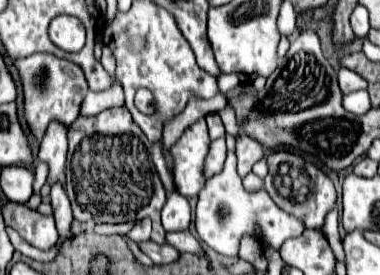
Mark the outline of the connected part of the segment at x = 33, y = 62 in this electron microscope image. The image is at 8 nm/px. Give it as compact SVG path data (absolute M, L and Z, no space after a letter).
M32 54L32 56L16 60L16 66L20 70L22 88L24 88L26 122L38 140L42 138L46 126L52 120L58 120L58 122L64 122L66 126L70 126L80 116L80 106L86 98L88 84L86 84L86 76L82 76L82 68L78 68L78 64L60 60L54 54Z

